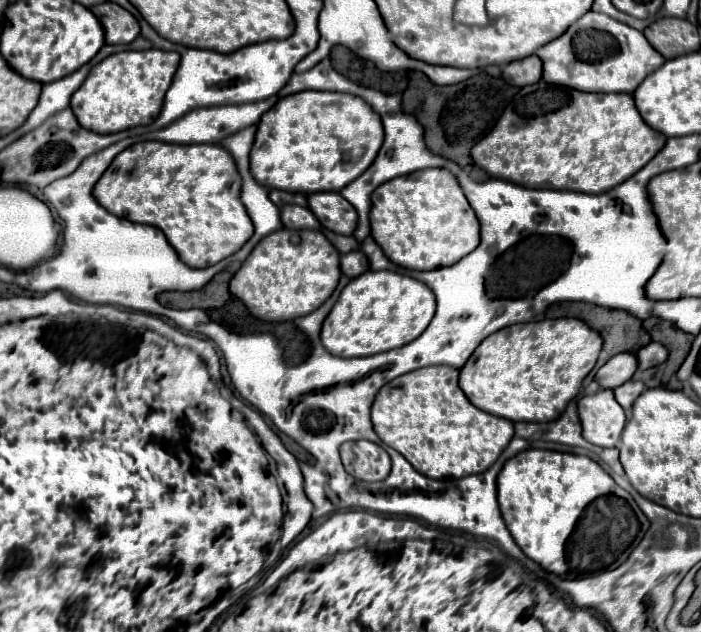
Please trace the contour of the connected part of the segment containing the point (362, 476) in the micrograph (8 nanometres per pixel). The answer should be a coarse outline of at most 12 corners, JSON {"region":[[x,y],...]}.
{"region":[[372,441],[340,447],[344,469],[360,481],[384,481],[390,455]]}

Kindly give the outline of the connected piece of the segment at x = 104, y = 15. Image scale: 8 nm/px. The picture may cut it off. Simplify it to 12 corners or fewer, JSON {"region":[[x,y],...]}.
{"region":[[112,1],[90,11],[106,43],[128,45],[140,35],[136,17]]}

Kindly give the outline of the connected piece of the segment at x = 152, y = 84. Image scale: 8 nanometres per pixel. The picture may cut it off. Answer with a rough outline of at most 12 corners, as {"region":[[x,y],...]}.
{"region":[[114,53],[90,69],[70,109],[116,133],[160,113],[178,53]]}

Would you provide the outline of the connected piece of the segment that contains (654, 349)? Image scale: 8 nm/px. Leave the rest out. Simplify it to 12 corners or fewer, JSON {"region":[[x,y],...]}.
{"region":[[660,343],[638,351],[638,369],[666,361],[668,351]]}

